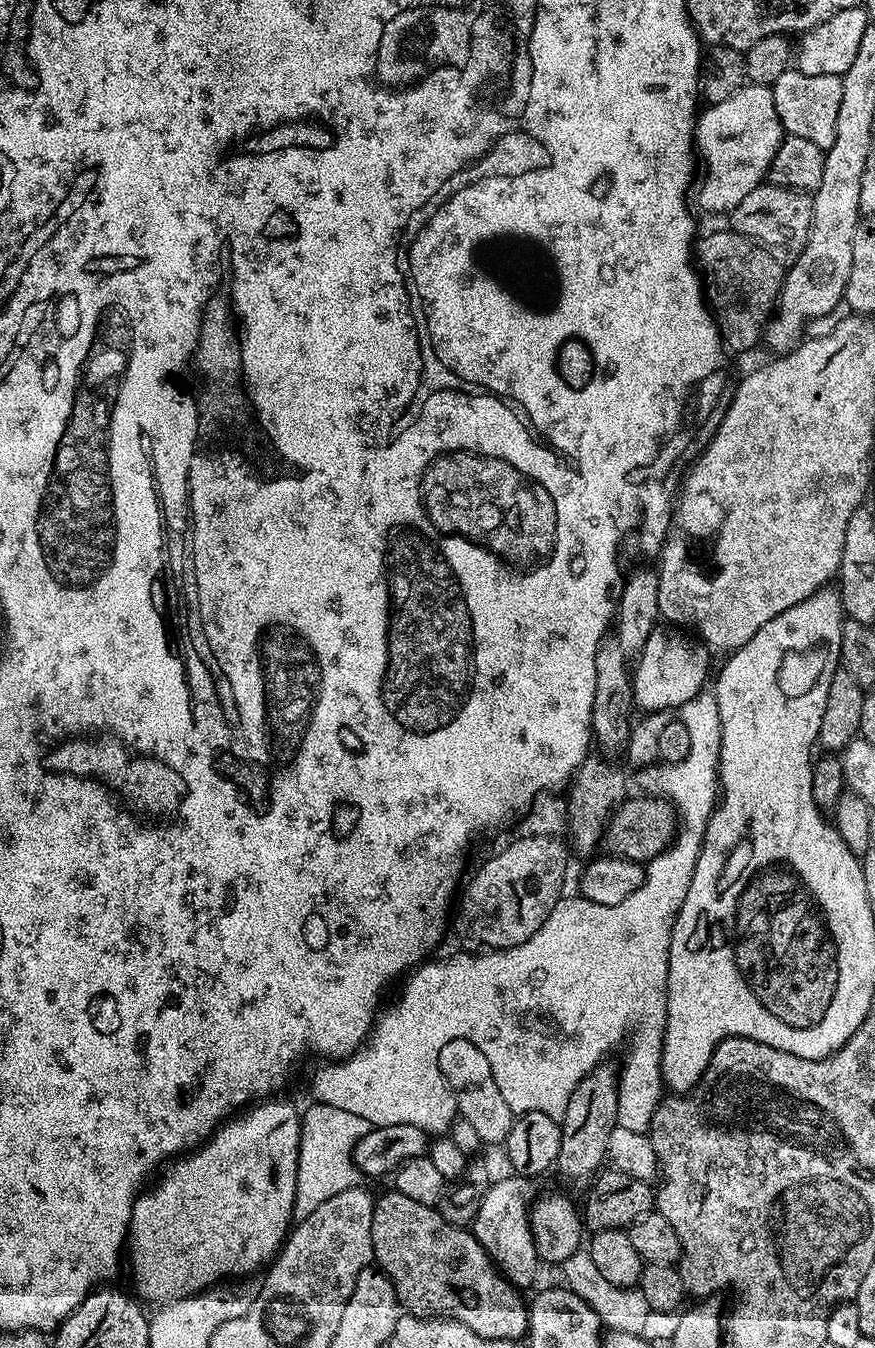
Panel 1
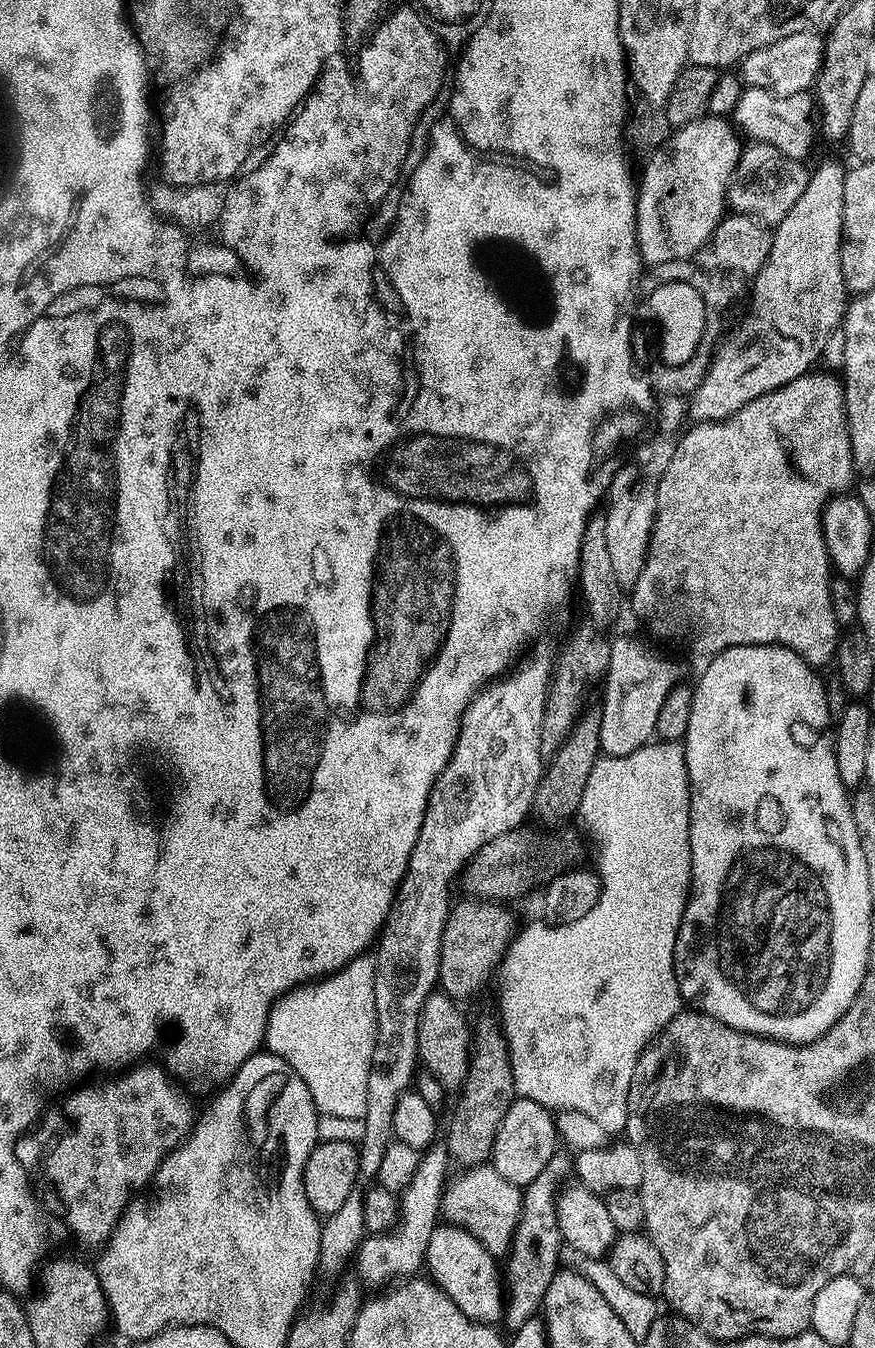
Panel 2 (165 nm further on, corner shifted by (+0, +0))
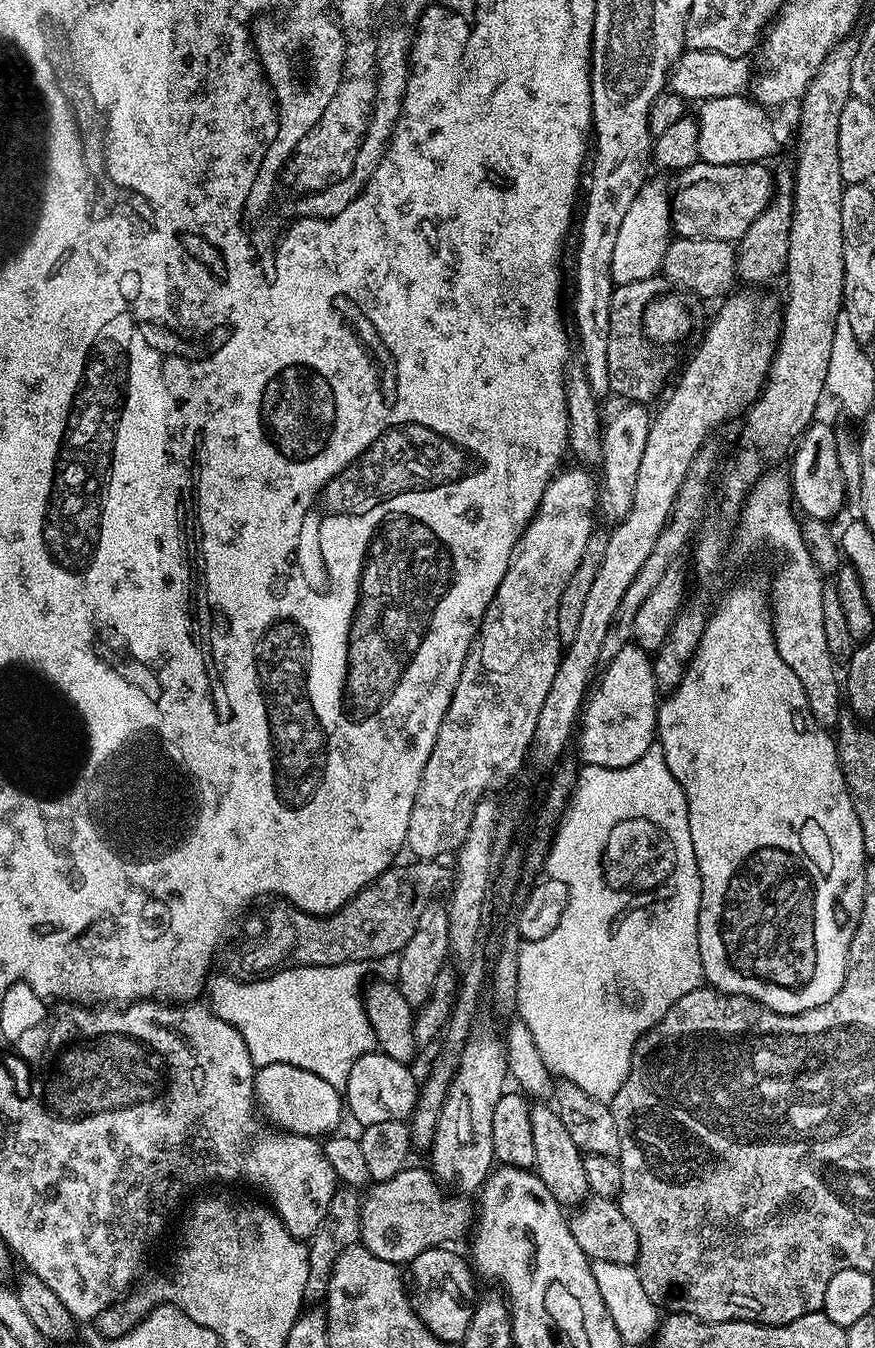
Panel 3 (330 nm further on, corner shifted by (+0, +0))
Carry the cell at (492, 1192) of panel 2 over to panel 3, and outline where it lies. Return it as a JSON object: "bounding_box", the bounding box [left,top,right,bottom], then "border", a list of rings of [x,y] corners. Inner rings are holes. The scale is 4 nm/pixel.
{"bounding_box":[360,1167,474,1266],"border":[[[405,1167],[404,1171],[394,1174],[389,1180],[377,1180],[363,1193],[360,1201],[360,1244],[374,1258],[382,1258],[382,1262],[390,1262],[397,1266],[407,1265],[415,1256],[428,1248],[447,1245],[447,1240],[460,1240],[469,1235],[474,1224],[474,1204],[463,1200],[463,1195],[444,1196],[445,1189],[438,1183],[435,1175],[427,1167]]]}

